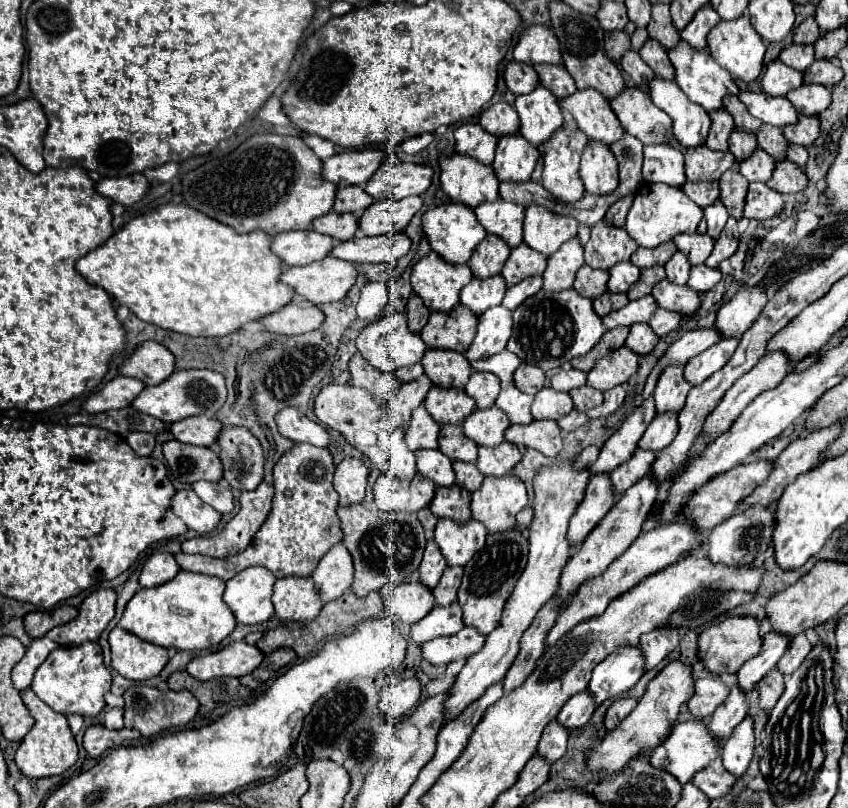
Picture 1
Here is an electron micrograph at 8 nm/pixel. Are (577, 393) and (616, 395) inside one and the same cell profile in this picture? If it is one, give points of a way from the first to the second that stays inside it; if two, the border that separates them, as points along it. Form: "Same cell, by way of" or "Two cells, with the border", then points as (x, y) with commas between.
Two cells, with the border (588, 413), (589, 411), (592, 411), (594, 408), (597, 408), (598, 406), (601, 406), (603, 404), (603, 393)

